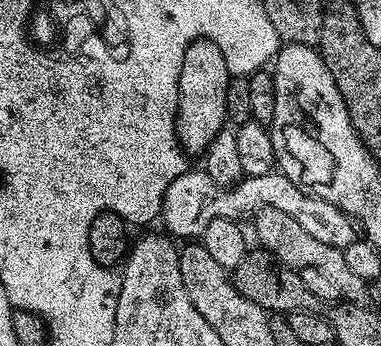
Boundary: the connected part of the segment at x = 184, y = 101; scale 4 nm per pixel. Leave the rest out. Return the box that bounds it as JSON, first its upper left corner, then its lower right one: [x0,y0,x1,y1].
[177,37,230,154]

